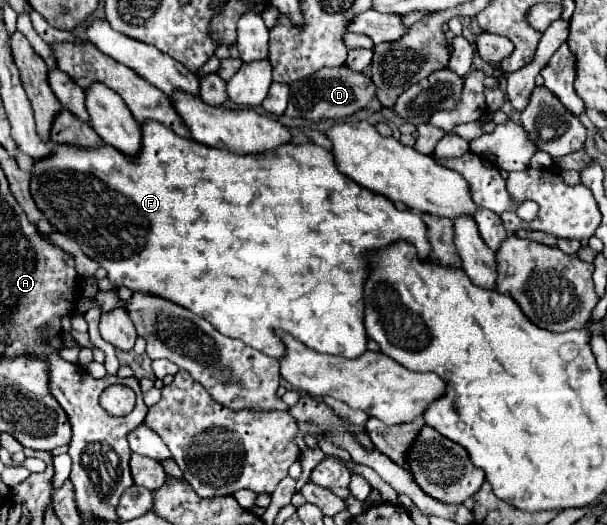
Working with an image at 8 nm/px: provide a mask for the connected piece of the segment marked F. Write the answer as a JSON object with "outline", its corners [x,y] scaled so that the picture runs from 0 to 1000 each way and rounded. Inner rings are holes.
{"outline":[[[239,232],[232,248],[236,248],[236,286],[222,305],[209,297],[203,301],[203,293],[196,293],[196,286],[183,278],[170,278],[157,286],[127,286],[127,278],[87,278],[91,293],[84,301],[61,305],[51,331],[51,370],[64,400],[100,446],[117,450],[147,491],[163,495],[163,503],[180,518],[180,533],[189,541],[189,552],[196,541],[203,541],[216,552],[232,552],[232,556],[275,568],[295,583],[305,583],[318,598],[338,606],[364,636],[390,644],[446,682],[466,682],[470,674],[470,659],[456,644],[453,629],[483,636],[502,659],[529,674],[588,682],[591,674],[605,670],[605,632],[598,617],[598,602],[601,602],[598,541],[608,530],[608,491],[605,491],[608,480],[624,480],[628,472],[638,472],[651,461],[674,461],[687,472],[687,488],[694,495],[710,491],[710,465],[700,442],[703,430],[694,423],[690,408],[674,400],[657,404],[641,377],[631,377],[611,362],[598,362],[598,354],[591,354],[588,347],[578,347],[578,339],[562,331],[558,320],[552,316],[549,293],[516,270],[493,274],[493,278],[466,274],[453,290],[437,290],[423,297],[414,297],[414,293],[394,297],[377,286],[361,286],[361,282],[328,274],[321,267],[298,263],[262,232]]]}

